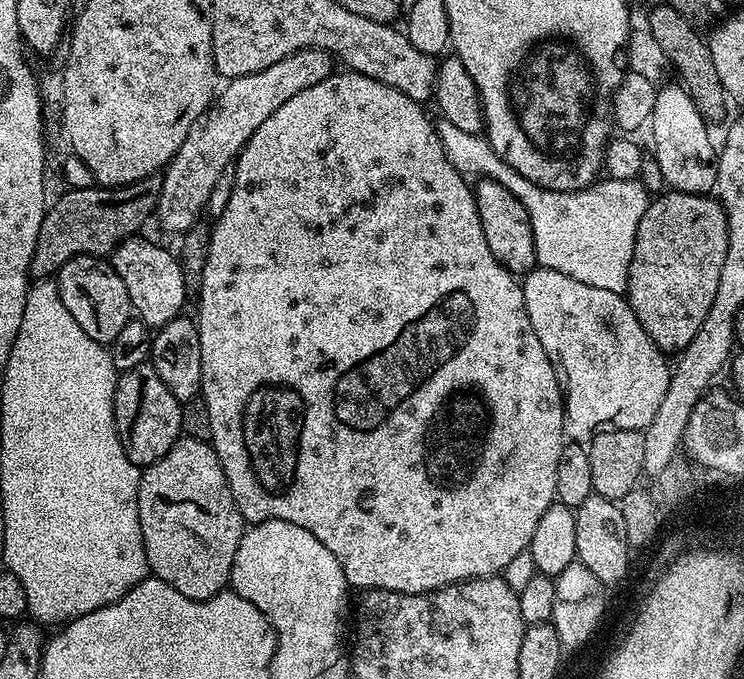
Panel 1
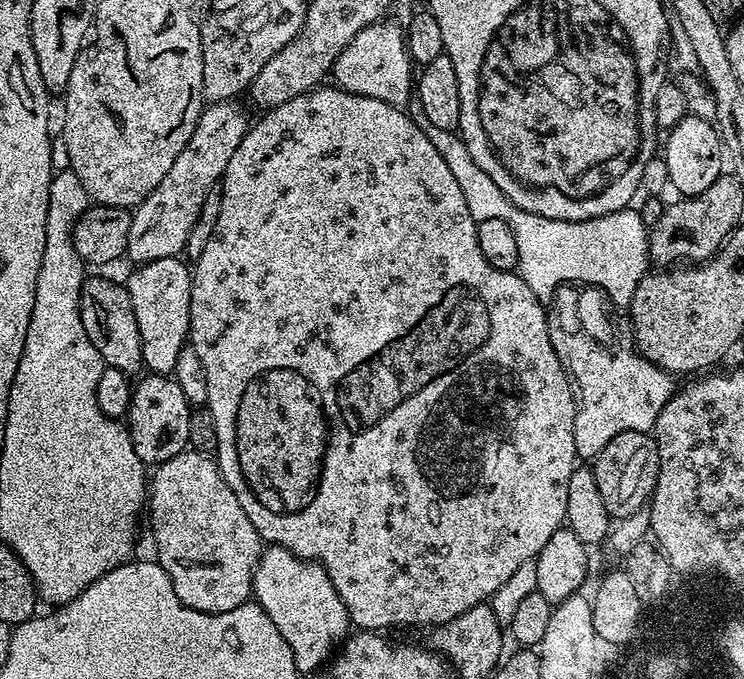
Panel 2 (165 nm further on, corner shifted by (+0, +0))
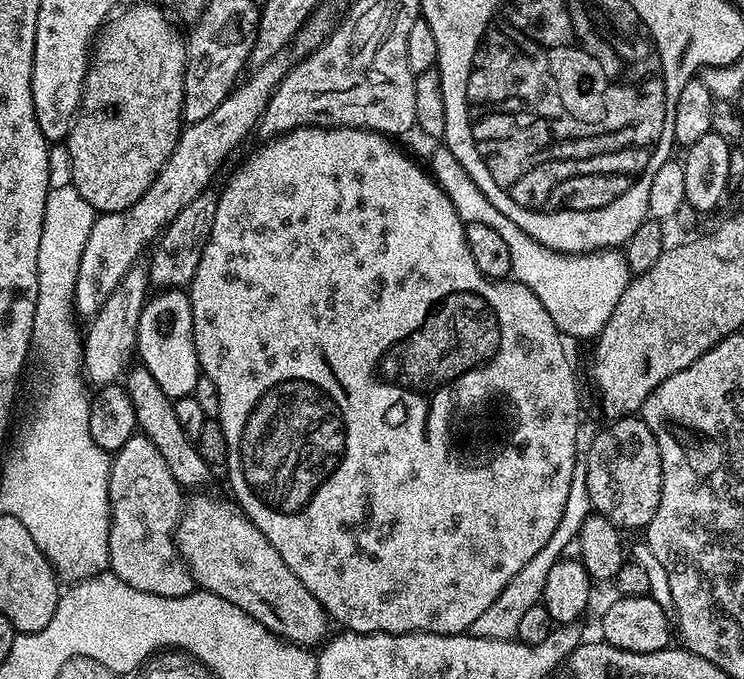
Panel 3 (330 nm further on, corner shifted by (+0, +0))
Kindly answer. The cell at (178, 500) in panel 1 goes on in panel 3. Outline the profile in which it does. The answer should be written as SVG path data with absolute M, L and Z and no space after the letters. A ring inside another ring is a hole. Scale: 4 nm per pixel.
M196 496L193 500L191 497L175 537L179 557L187 564L192 572L193 581L203 591L218 594L218 598L234 602L238 610L246 610L250 618L262 622L266 630L270 630L289 644L299 644L301 648L312 650L325 643L329 635L328 613L324 611L318 598L314 598L314 594L310 594L310 590L302 586L294 570L290 570L290 566L282 562L282 554L278 554L278 550L270 546L262 530L258 530L258 526L254 526L254 522L249 520L239 507L230 502L226 504L218 500L207 500L204 496Z

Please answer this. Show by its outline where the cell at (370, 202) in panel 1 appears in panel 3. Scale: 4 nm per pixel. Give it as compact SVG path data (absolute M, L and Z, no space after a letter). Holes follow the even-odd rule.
M296 128L269 139L265 148L260 148L248 160L248 165L240 169L217 195L217 214L214 217L213 230L210 232L206 250L202 250L202 262L194 270L190 285L192 297L192 321L194 322L194 346L203 376L210 378L218 390L219 422L226 434L228 463L226 473L232 483L232 492L236 495L235 503L241 512L262 530L262 534L282 554L282 562L294 570L294 574L318 598L333 621L336 620L349 632L429 632L443 636L459 636L467 633L472 623L483 614L506 590L510 578L546 546L554 534L558 522L562 522L562 510L566 506L566 497L570 494L570 478L574 474L574 462L578 455L576 439L580 436L580 388L576 385L576 372L564 353L565 337L554 326L554 318L538 302L538 298L525 284L517 284L511 279L487 280L474 266L474 254L466 242L465 223L454 210L447 194L440 185L424 172L412 160L407 160L389 137L370 132L367 128Z

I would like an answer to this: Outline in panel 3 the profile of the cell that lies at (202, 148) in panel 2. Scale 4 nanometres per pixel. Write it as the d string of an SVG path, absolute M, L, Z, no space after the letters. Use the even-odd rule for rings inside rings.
M133 266L112 291L110 298L106 298L103 306L91 317L92 325L88 330L86 328L82 336L84 345L82 376L93 389L99 390L108 384L115 384L129 371L133 363L131 360L137 355L138 322L142 318L144 301L149 299L149 296L147 267Z

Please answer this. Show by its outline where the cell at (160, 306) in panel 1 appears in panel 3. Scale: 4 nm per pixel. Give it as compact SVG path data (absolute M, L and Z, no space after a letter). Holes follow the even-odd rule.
M162 290L144 301L142 318L138 322L136 350L139 363L154 374L154 382L162 386L173 402L195 393L202 373L194 346L192 297L187 291Z

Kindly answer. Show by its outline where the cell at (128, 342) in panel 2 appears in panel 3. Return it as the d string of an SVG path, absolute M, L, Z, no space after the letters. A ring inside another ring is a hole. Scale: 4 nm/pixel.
M142 366L133 367L127 373L126 387L130 394L130 402L134 402L137 429L143 436L150 438L154 446L158 446L158 454L166 458L166 466L170 466L170 474L174 474L181 489L189 490L188 488L196 488L199 484L206 483L210 475L208 464L202 458L202 454L198 454L196 445L188 437L186 430L182 430L182 422L178 422L178 414L174 414L174 402L165 394L162 386L154 382L154 374L150 374L150 370Z

